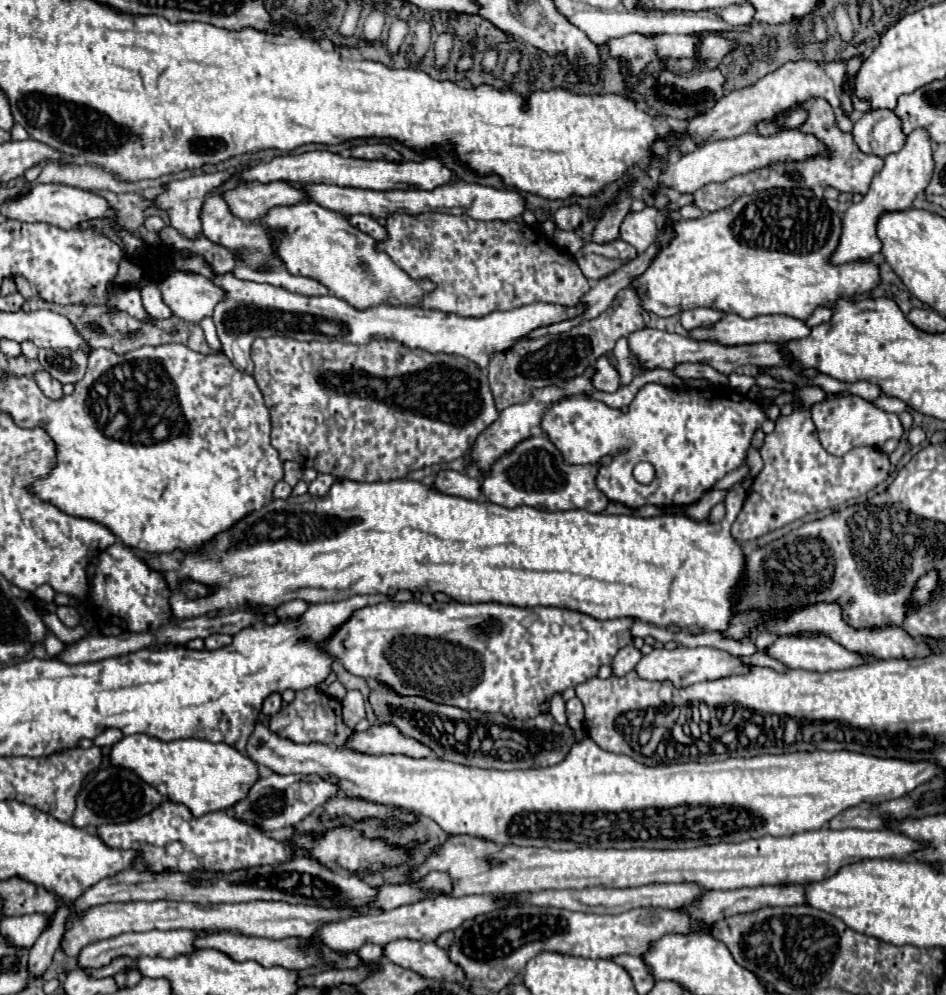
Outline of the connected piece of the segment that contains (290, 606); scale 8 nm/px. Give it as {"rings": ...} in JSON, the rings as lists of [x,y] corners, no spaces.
{"rings":[[[292,600],[288,604],[282,604],[276,608],[276,614],[282,618],[290,618],[290,616],[296,616],[296,614],[304,614],[308,610],[308,604],[304,600]]]}

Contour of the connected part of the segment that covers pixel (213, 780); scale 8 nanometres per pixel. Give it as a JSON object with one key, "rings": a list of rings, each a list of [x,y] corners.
{"rings":[[[146,734],[124,736],[112,746],[110,762],[112,766],[132,768],[132,772],[142,780],[148,780],[148,784],[152,784],[162,796],[176,804],[184,804],[194,816],[234,806],[258,780],[256,762],[242,756],[236,748],[196,738],[160,742]]]}

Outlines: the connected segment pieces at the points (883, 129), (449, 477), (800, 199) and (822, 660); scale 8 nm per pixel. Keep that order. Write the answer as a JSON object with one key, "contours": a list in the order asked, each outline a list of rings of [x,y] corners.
{"contours":[[[[870,110],[854,122],[854,142],[864,154],[886,158],[904,146],[906,136],[900,130],[900,120],[892,110]]],[[[440,470],[436,474],[432,488],[438,492],[444,492],[444,494],[450,494],[450,496],[466,498],[466,500],[480,498],[480,482],[466,476],[466,474],[454,472],[454,470]]],[[[764,190],[750,196],[740,196],[732,206],[716,210],[696,220],[678,220],[672,224],[674,238],[658,248],[650,266],[632,280],[630,288],[642,298],[644,310],[668,318],[684,310],[706,306],[720,312],[734,312],[742,318],[766,314],[784,314],[806,320],[814,308],[832,306],[840,296],[854,296],[872,290],[878,284],[878,266],[870,260],[848,262],[842,266],[828,264],[840,238],[840,216],[834,214],[824,198],[816,198],[812,190]]],[[[780,636],[772,646],[766,648],[766,654],[782,662],[788,668],[828,672],[844,670],[858,666],[862,662],[872,662],[870,656],[860,656],[848,652],[834,640],[826,636],[806,638],[806,636]]]]}

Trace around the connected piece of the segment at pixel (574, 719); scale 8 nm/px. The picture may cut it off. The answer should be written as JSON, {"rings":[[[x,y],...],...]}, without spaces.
{"rings":[[[576,696],[566,702],[566,716],[568,716],[568,726],[570,728],[574,728],[574,730],[580,730],[582,728],[584,708],[582,708],[582,702]]]}

